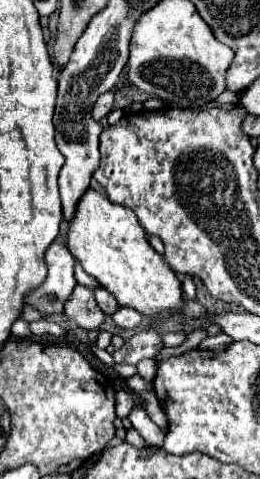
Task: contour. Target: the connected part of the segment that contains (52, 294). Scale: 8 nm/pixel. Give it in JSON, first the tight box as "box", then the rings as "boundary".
{"box":[25,239,77,315],"boundary":[[[61,239],[53,241],[45,253],[49,273],[47,279],[29,293],[29,299],[25,299],[25,305],[33,305],[43,313],[49,315],[61,315],[63,313],[63,303],[67,297],[73,293],[77,279],[73,273],[75,259],[65,247]]]}

